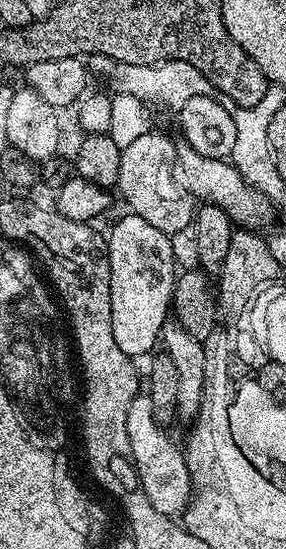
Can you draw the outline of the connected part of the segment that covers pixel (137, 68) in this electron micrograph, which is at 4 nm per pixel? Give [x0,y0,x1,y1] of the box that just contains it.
[86,55,213,105]

